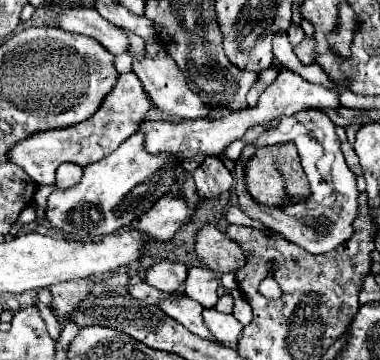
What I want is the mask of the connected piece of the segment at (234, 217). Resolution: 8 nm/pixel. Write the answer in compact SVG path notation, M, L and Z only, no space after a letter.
M230 207L230 209L226 211L226 220L229 224L253 227L264 233L270 233L270 229L267 229L262 223L248 217L248 215L243 213L241 209L238 209L238 207Z

